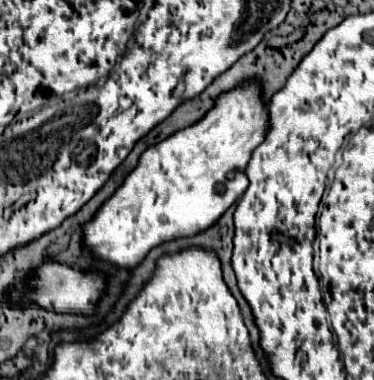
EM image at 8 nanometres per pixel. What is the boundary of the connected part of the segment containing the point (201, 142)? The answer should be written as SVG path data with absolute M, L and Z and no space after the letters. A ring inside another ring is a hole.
M249 80L243 86L221 94L215 100L215 106L197 124L175 132L167 140L149 146L143 152L137 168L127 176L123 186L101 206L95 218L83 226L85 246L97 258L113 262L121 268L135 268L149 254L151 248L169 240L195 236L211 228L223 216L223 212L231 208L237 202L237 198L241 198L247 190L249 180L243 174L243 170L251 158L251 152L263 142L267 122L269 112L261 102L261 90L255 80ZM229 172L235 174L233 180L227 180Z

